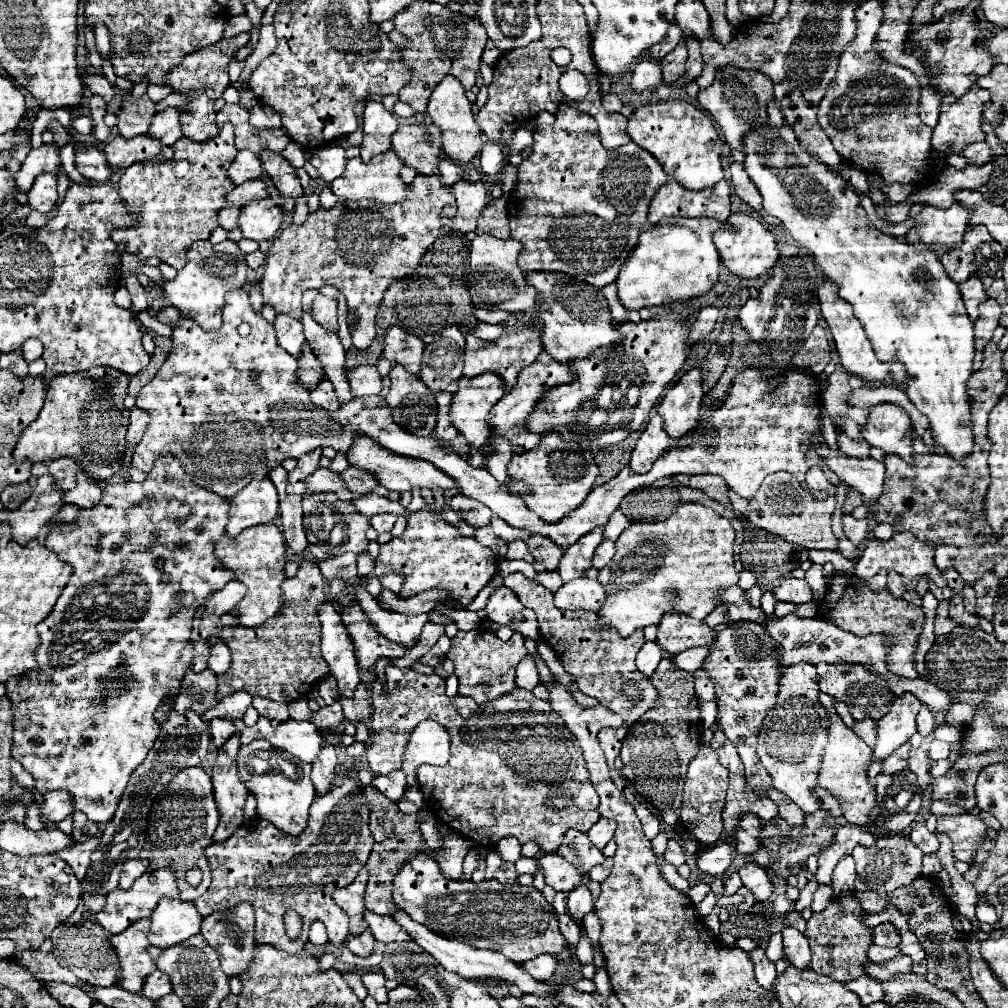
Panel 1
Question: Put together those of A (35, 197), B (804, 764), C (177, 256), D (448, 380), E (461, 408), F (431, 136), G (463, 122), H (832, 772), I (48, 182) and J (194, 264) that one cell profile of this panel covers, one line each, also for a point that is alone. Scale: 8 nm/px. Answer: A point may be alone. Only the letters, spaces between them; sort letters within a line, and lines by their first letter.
A I
B
C
D
E
F
G
H
J

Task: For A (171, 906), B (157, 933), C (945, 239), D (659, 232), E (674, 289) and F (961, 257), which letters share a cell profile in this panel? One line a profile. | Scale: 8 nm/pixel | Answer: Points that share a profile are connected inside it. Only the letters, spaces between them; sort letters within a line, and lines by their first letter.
A B
C
D E
F

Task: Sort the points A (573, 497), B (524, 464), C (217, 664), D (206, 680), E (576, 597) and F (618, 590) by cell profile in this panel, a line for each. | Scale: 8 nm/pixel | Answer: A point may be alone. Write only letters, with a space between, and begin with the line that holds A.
A B
C
D
E
F

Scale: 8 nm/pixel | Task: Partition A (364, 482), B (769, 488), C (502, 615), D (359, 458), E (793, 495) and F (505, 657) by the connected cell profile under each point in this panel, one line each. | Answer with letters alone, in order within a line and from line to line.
A
B E
C
D
F

